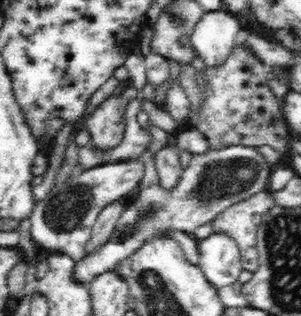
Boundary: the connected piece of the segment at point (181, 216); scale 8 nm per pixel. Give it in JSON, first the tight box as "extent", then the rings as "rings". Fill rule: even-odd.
{"extent":[75,146,273,285],"rings":[[[228,146],[221,150],[208,150],[204,153],[191,154],[190,164],[182,172],[182,179],[174,190],[166,191],[159,184],[155,162],[143,159],[145,173],[139,184],[135,200],[125,207],[110,239],[95,254],[84,256],[75,265],[75,281],[88,285],[94,277],[110,272],[122,259],[132,255],[145,242],[168,233],[171,229],[180,229],[186,234],[200,225],[212,222],[227,207],[248,199],[256,192],[268,189],[273,165],[261,154],[258,147]]]}

